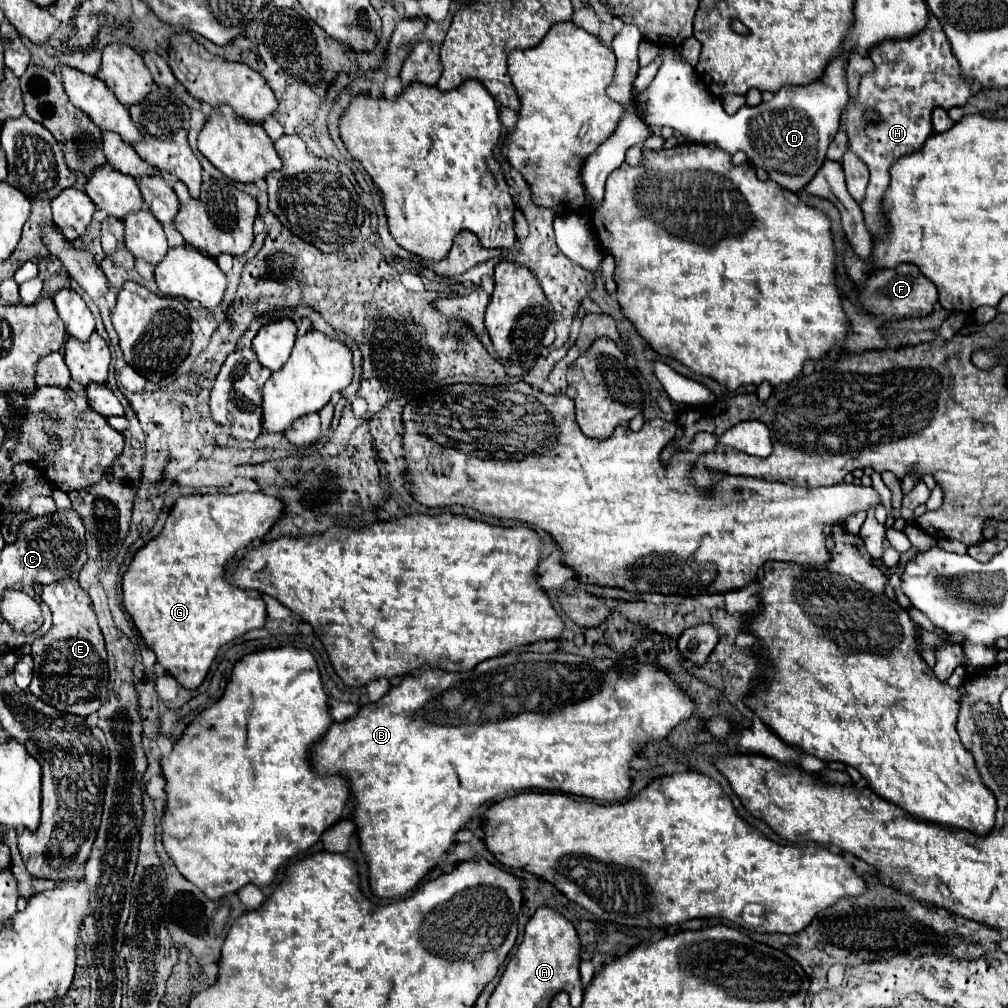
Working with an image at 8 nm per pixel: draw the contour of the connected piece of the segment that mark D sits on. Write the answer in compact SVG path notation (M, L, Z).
M660 48L660 56L662 56L662 64L656 74L656 80L652 80L652 84L650 84L652 88L648 86L648 90L644 94L638 94L638 114L646 124L670 126L670 128L678 130L690 142L714 144L716 148L720 148L728 154L742 150L742 152L746 152L748 160L756 168L764 168L772 180L776 180L780 186L784 186L792 192L800 192L814 178L814 174L826 160L828 144L830 144L832 136L836 136L838 126L840 126L840 116L848 104L848 90L844 84L844 68L846 68L848 56L844 56L844 60L836 60L836 64L832 64L832 68L828 68L828 72L824 72L824 80L816 80L808 86L782 86L770 102L762 102L754 108L742 106L736 114L724 112L720 98L716 98L716 96L712 96L712 92L708 92L706 84L698 78L698 74L690 66L690 62L684 60L676 50Z

